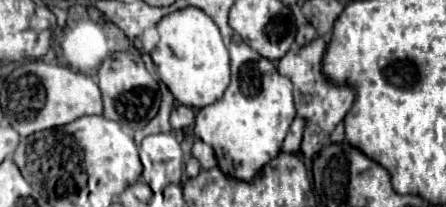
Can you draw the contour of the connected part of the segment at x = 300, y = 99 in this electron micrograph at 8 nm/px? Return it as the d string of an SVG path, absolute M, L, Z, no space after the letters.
M316 38L316 40L312 40L310 44L298 48L296 54L294 54L294 50L290 50L290 52L278 62L278 72L280 72L282 76L288 76L288 78L292 80L292 84L294 84L294 104L296 104L296 112L298 112L298 116L302 116L302 118L306 120L306 130L304 130L304 140L302 140L302 154L304 154L306 158L312 158L312 156L318 154L324 146L330 144L330 134L332 134L332 130L336 128L338 122L342 122L342 118L346 116L346 112L348 112L348 110L352 108L352 104L354 104L354 92L352 92L352 88L348 88L348 86L332 86L330 82L326 82L326 80L322 78L322 74L320 74L320 64L322 64L322 54L324 54L324 50L326 50L326 42L324 42L322 38Z

